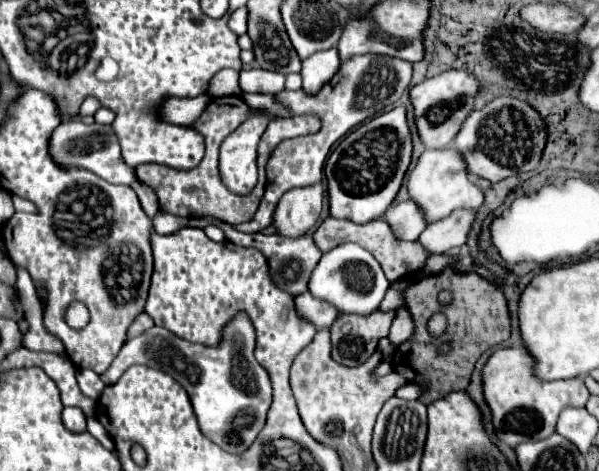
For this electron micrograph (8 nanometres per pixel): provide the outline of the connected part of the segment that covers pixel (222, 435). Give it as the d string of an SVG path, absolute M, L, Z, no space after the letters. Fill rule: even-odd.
M237 314L223 330L223 342L217 348L183 342L165 328L149 328L141 336L123 344L119 356L101 376L105 384L115 384L133 364L145 364L171 374L189 394L201 432L229 454L243 454L265 426L273 388L269 374L253 358L253 326L245 314Z

